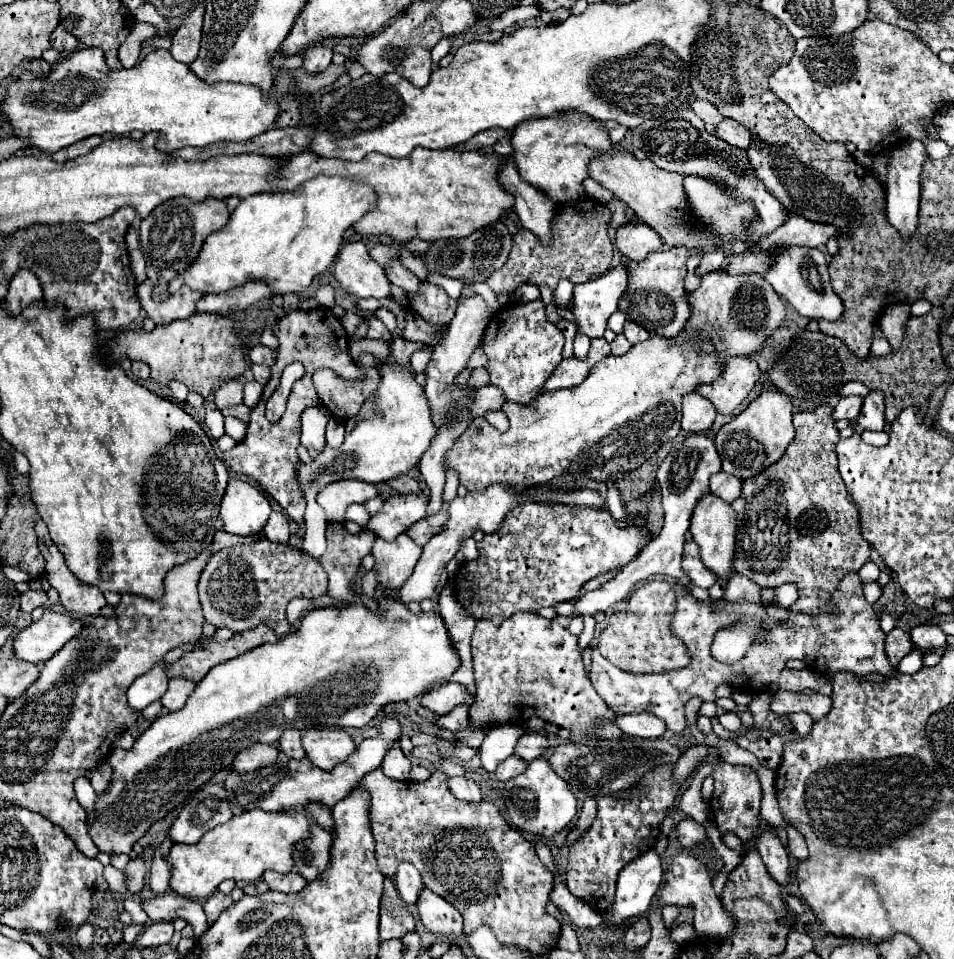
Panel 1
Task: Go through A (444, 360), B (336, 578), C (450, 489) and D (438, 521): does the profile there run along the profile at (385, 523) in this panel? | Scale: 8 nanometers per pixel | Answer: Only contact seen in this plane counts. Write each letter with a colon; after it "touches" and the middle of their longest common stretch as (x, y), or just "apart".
A: touches (427, 505)
B: touches (372, 531)
C: apart
D: touches (415, 523)

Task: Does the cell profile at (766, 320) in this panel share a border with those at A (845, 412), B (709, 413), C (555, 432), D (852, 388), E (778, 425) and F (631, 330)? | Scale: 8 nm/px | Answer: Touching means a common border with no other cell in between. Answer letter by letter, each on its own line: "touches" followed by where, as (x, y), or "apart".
A: apart
B: apart
C: touches (696, 339)
D: apart
E: apart
F: apart

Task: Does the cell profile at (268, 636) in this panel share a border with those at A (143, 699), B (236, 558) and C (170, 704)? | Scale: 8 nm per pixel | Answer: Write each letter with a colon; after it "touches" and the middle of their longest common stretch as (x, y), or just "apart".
A: touches (165, 672)
B: touches (261, 624)
C: touches (184, 678)

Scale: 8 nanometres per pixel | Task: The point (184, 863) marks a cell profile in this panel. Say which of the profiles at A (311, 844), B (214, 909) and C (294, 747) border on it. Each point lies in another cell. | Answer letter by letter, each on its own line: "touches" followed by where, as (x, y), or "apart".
A: touches (295, 845)
B: touches (209, 895)
C: apart

